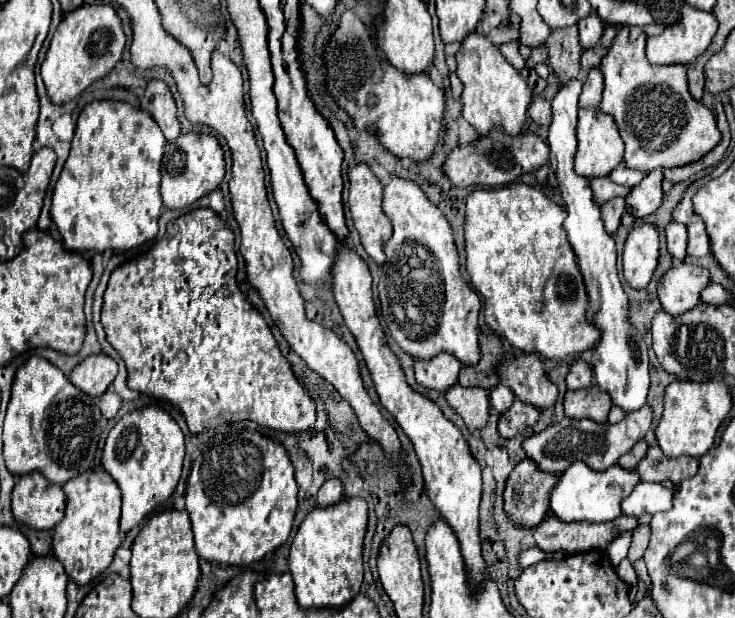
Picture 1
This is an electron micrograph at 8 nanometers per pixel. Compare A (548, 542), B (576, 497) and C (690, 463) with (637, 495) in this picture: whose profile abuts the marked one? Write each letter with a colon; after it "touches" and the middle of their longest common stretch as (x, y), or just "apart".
A: touches (630, 514)
B: touches (626, 496)
C: touches (650, 481)

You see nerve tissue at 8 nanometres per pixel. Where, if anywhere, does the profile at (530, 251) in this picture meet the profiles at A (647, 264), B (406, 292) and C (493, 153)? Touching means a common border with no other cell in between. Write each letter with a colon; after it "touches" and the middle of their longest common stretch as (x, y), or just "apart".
A: apart
B: touches (474, 288)
C: touches (495, 187)

